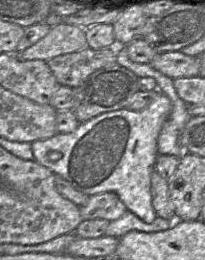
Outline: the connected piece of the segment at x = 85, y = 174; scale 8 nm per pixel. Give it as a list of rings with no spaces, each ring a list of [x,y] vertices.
[[[161,92],[141,111],[127,108],[102,113],[86,122],[80,123],[71,133],[57,133],[48,139],[31,143],[35,161],[58,174],[77,190],[88,196],[114,192],[124,203],[127,210],[142,221],[151,223],[157,217],[151,199],[151,173],[158,157],[157,139],[163,124],[172,111],[170,99]]]

